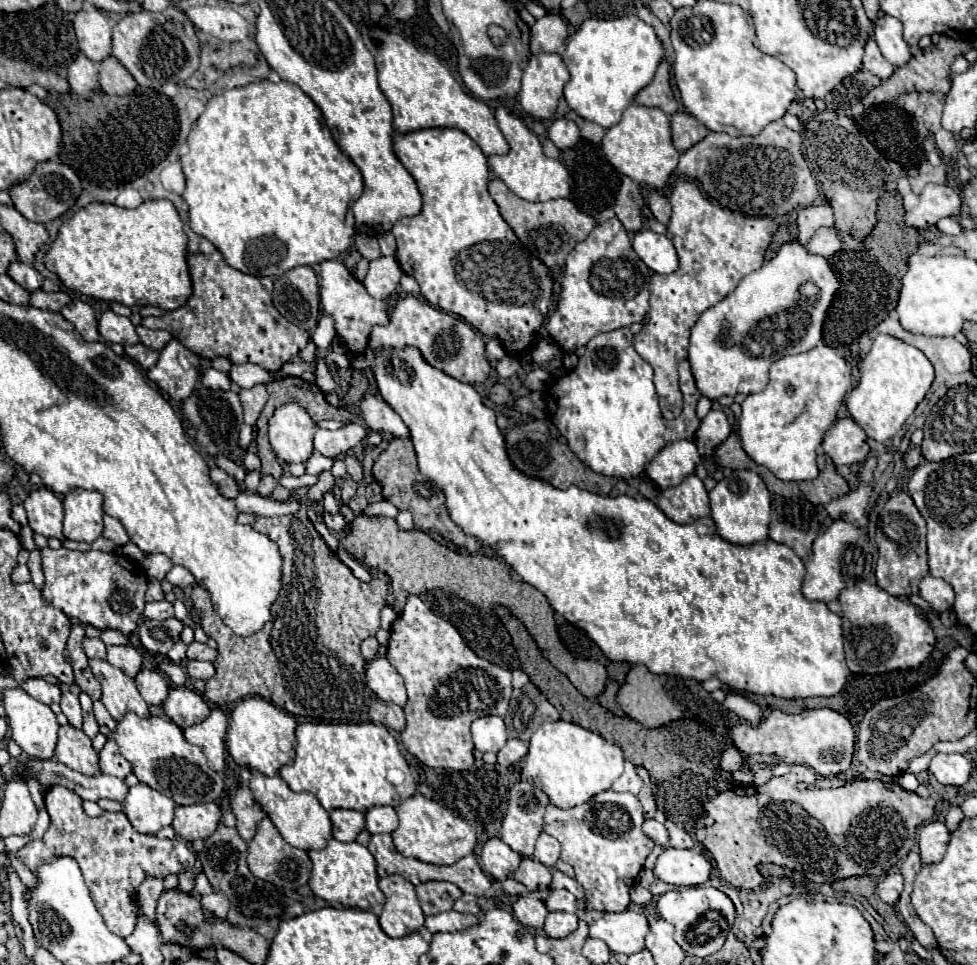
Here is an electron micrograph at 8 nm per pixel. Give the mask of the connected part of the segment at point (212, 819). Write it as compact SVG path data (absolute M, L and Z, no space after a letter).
M194 804L194 806L178 806L174 814L172 828L176 836L194 842L206 840L214 834L220 822L220 808L216 804Z

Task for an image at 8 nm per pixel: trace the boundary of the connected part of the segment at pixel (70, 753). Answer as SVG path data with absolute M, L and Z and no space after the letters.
M66 724L58 732L56 760L70 766L84 776L100 774L98 752L92 748L92 740L78 728Z

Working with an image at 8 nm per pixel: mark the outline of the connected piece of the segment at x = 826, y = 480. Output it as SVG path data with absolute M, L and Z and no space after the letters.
M820 454L818 456L818 468L820 468L820 474L818 474L816 480L798 484L800 492L812 504L828 504L828 502L832 502L832 500L836 500L836 498L850 492L848 482L836 472L834 462L830 460L830 456Z

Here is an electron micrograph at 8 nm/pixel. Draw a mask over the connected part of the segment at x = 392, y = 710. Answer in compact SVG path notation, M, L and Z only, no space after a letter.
M306 506L288 516L258 516L252 528L266 534L280 548L284 560L280 596L274 602L270 622L254 636L242 638L214 612L210 594L194 586L192 602L200 612L200 624L218 644L216 674L206 682L204 698L224 706L256 694L294 716L316 718L308 722L362 724L372 720L400 732L406 724L404 710L378 700L370 690L366 692L366 660L360 654L360 642L374 636L380 628L380 610L386 604L388 584L380 578L374 578L370 584L360 582L314 530Z

